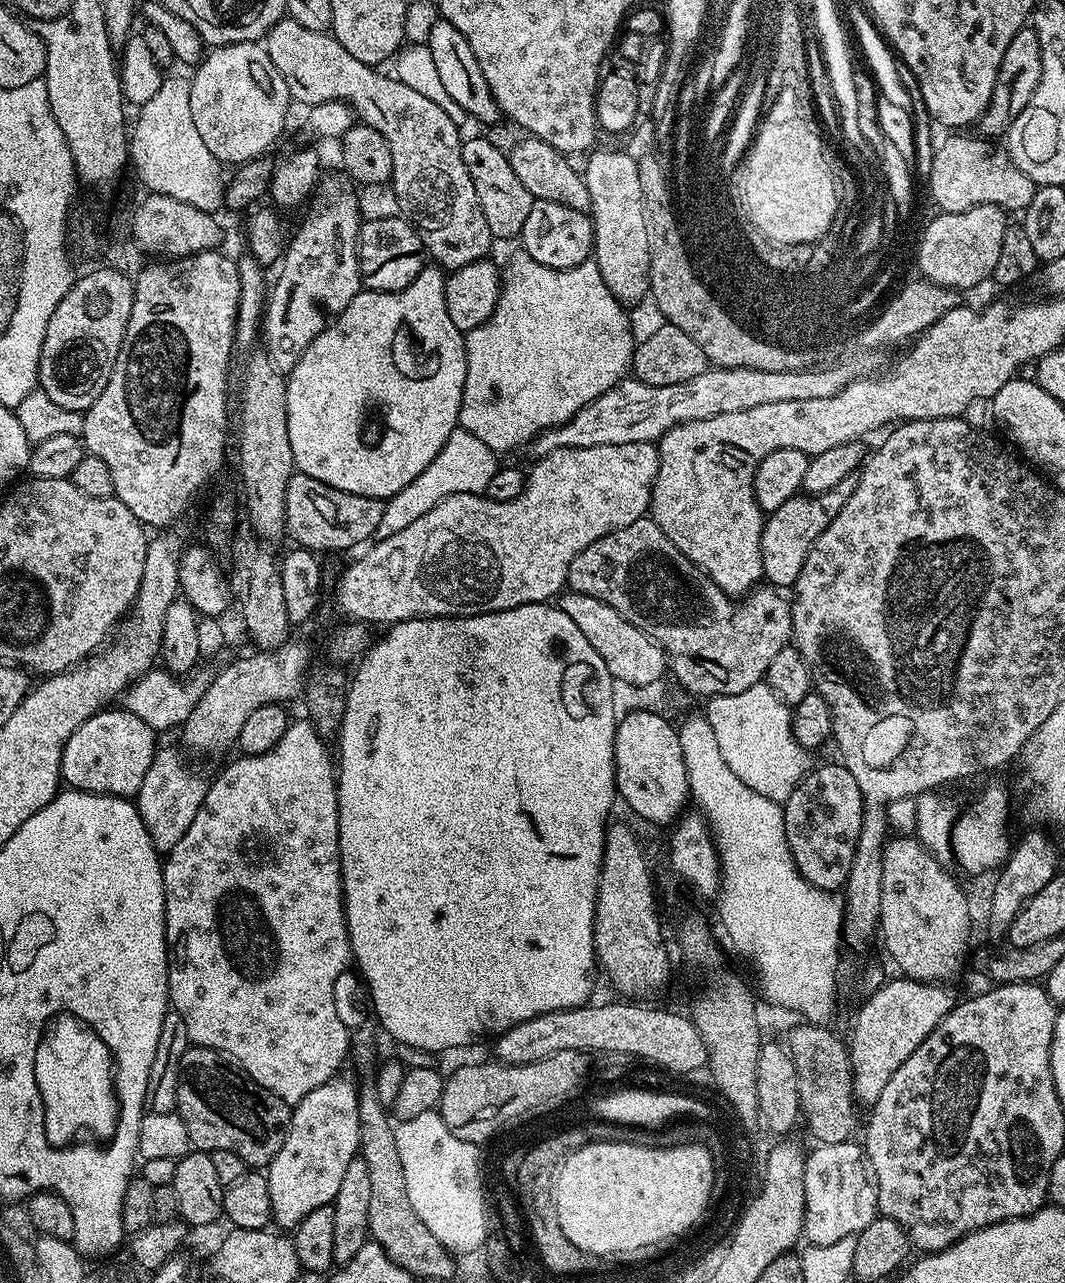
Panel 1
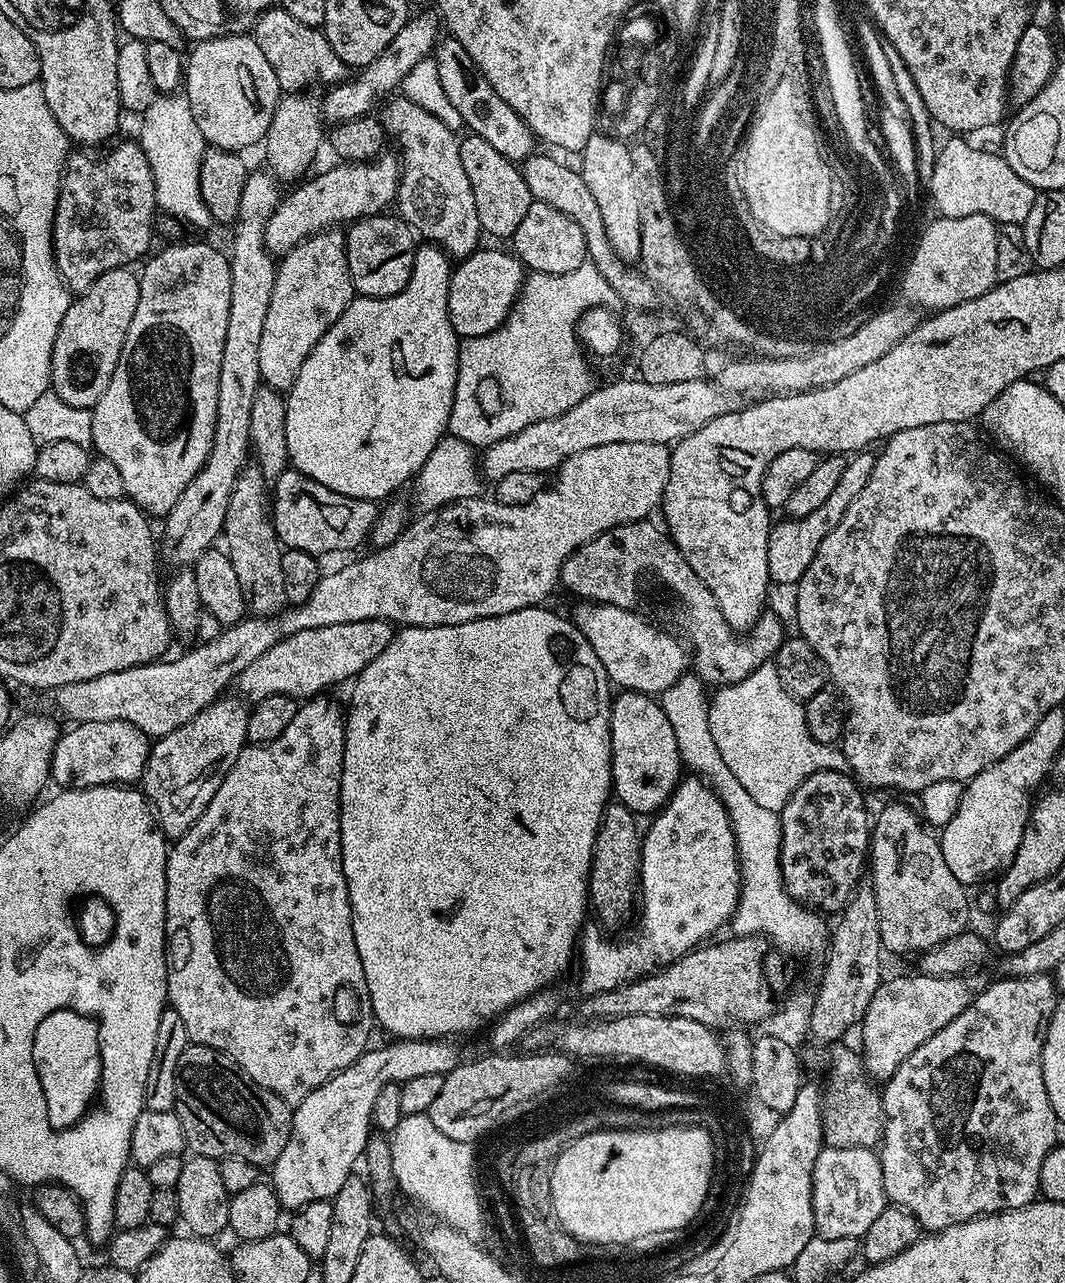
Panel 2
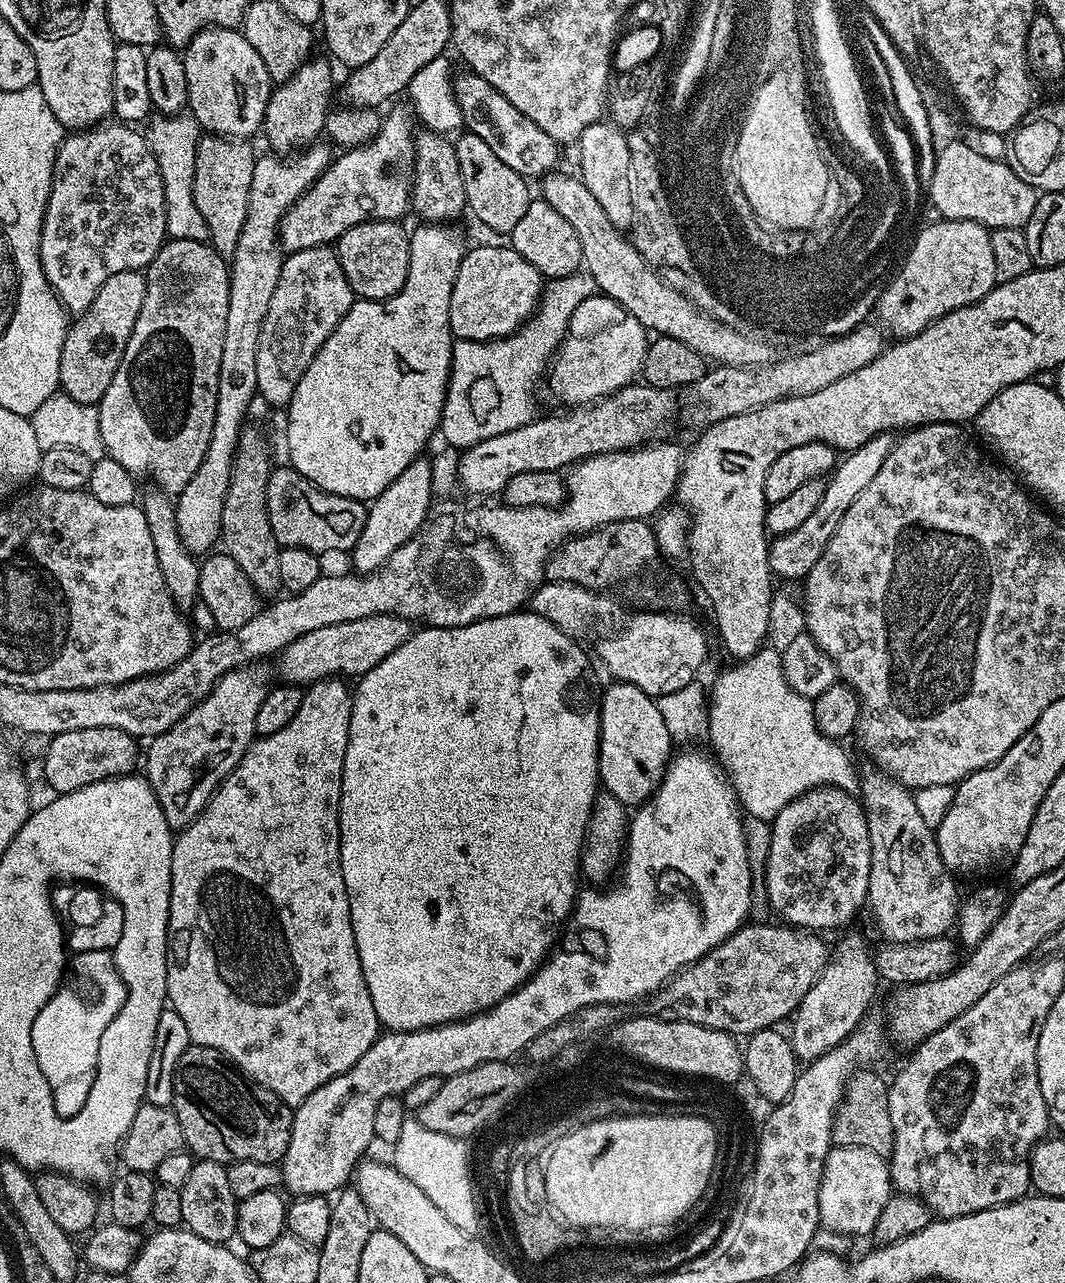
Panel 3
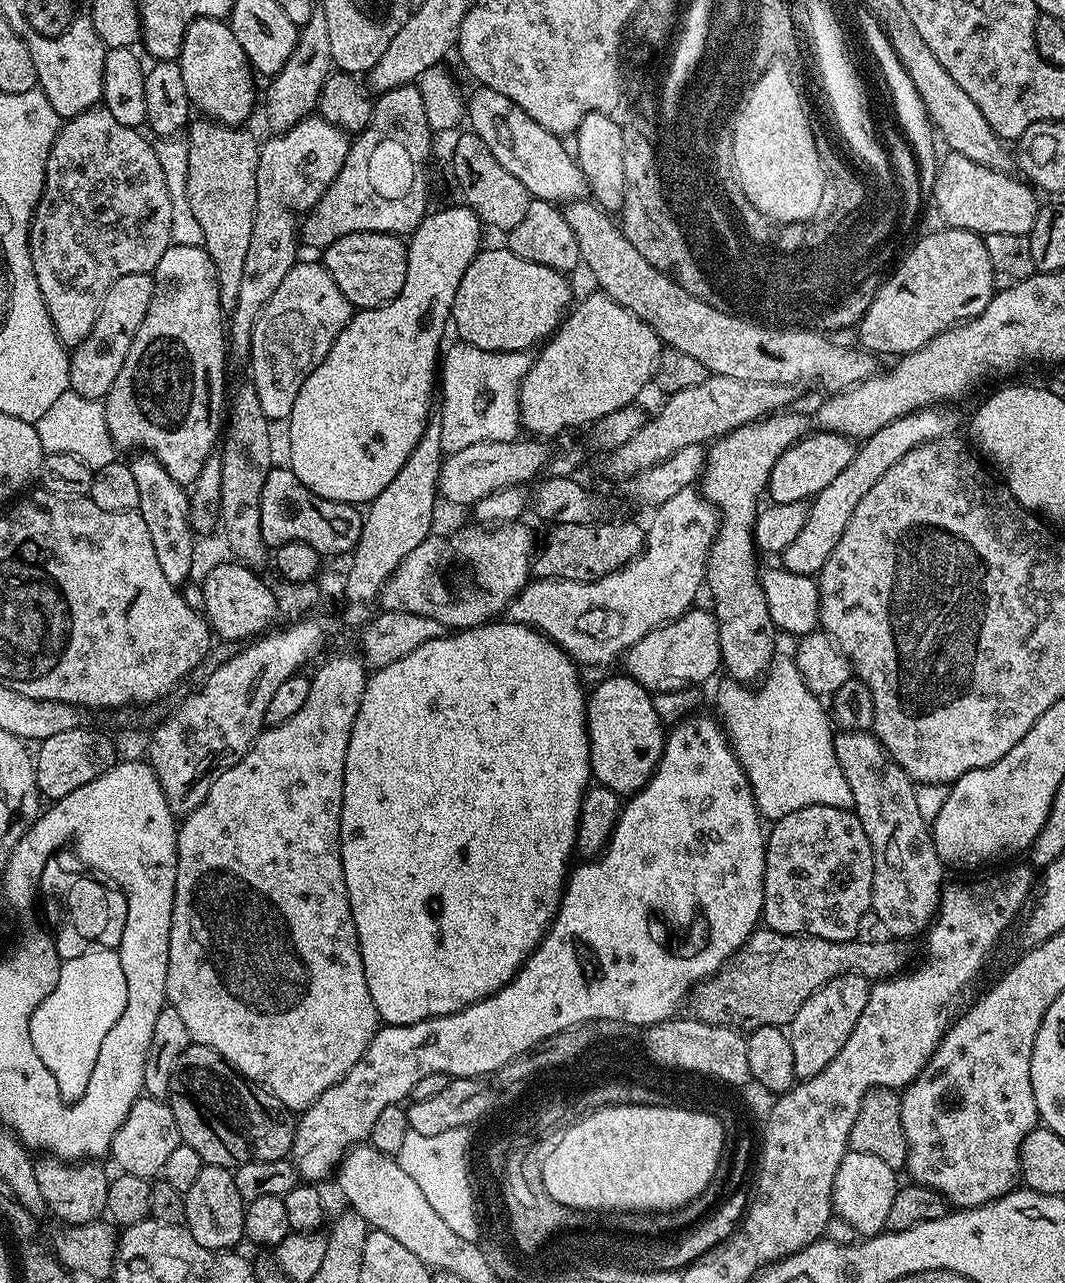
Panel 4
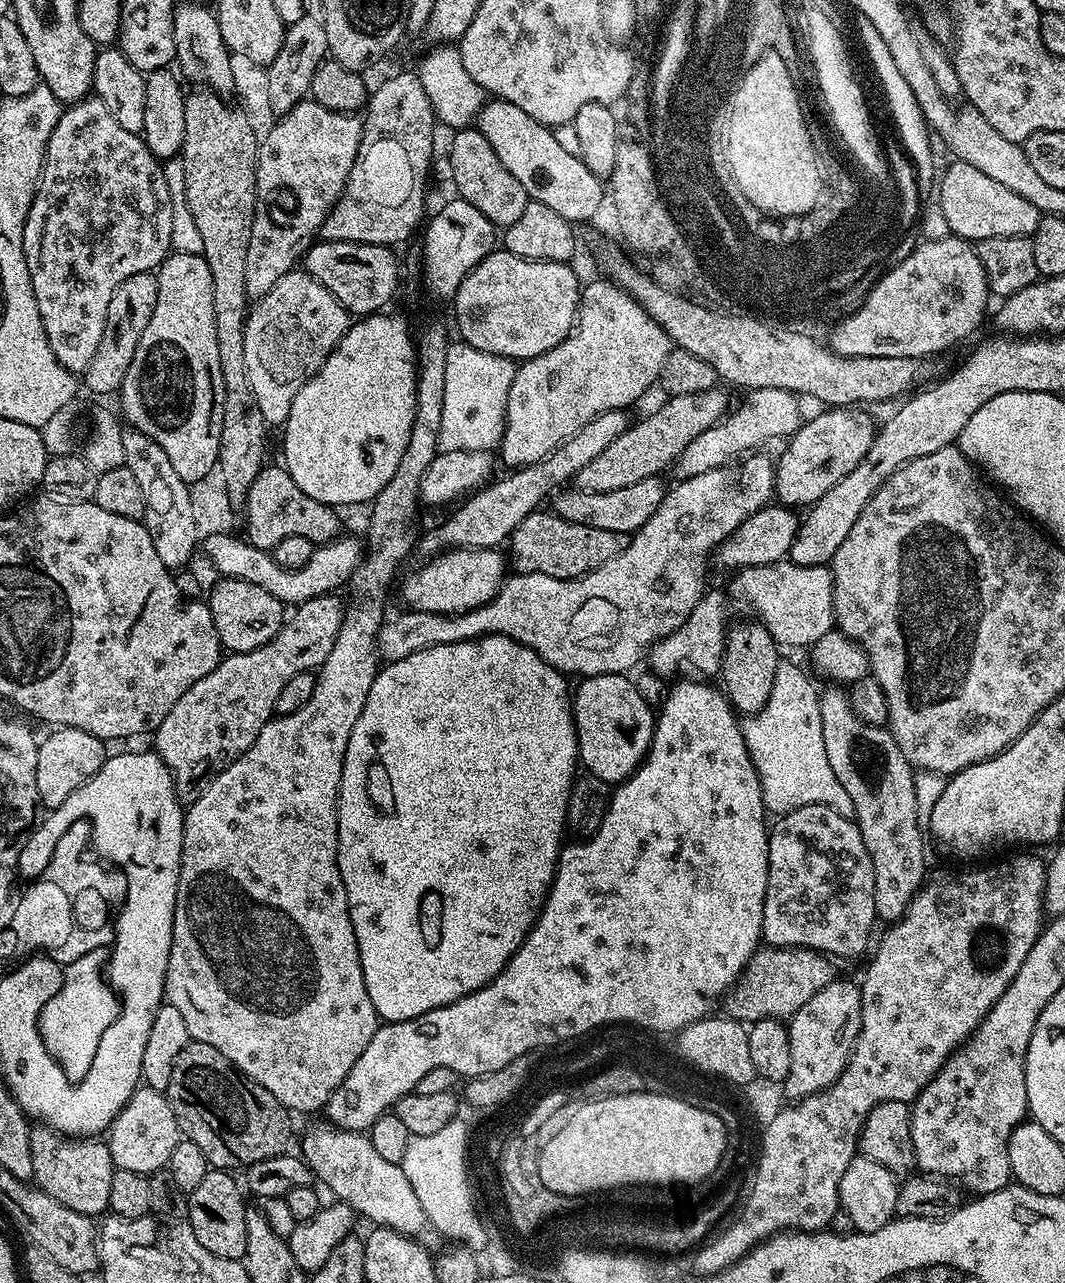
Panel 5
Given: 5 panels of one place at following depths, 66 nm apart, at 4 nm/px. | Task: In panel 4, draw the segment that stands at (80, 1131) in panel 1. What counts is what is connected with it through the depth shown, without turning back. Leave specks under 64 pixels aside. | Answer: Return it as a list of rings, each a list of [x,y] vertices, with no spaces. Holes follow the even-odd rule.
[[[85,948],[63,961],[60,973],[56,976],[56,985],[46,998],[34,1010],[30,1018],[30,1034],[43,1056],[43,1065],[50,1074],[54,1074],[54,1082],[58,1082],[58,1091],[69,1102],[77,1101],[82,1094],[86,1094],[86,1086],[90,1082],[90,1074],[94,1074],[94,1062],[98,1062],[98,1054],[102,1050],[102,1042],[110,1030],[114,1030],[114,1022],[122,1018],[126,1010],[128,987],[126,974],[122,970],[120,953],[115,948]]]

